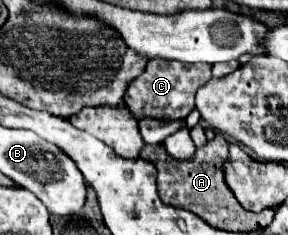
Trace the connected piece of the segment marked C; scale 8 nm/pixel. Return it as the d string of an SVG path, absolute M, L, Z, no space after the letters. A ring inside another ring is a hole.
M153 59L145 71L129 85L125 93L125 105L137 121L151 117L171 121L175 117L187 117L195 109L195 91L211 79L211 65L183 65L179 61Z

